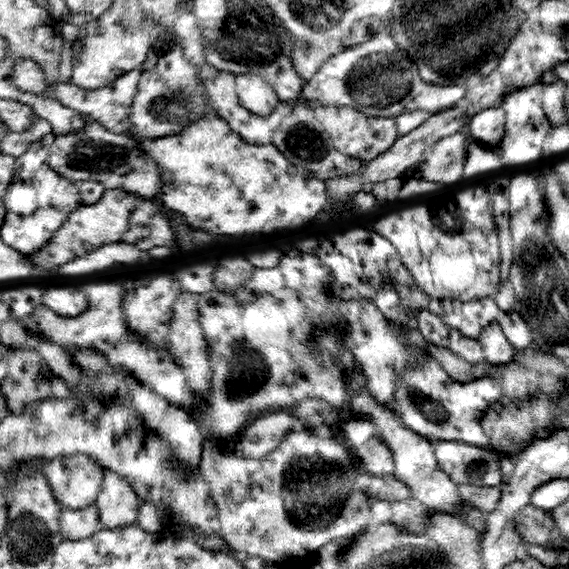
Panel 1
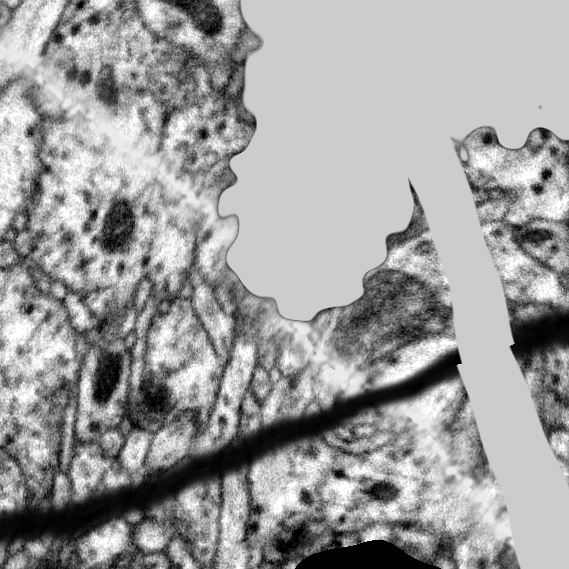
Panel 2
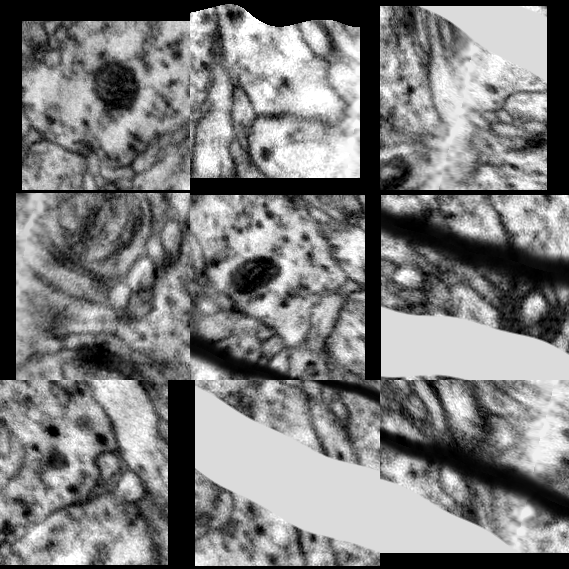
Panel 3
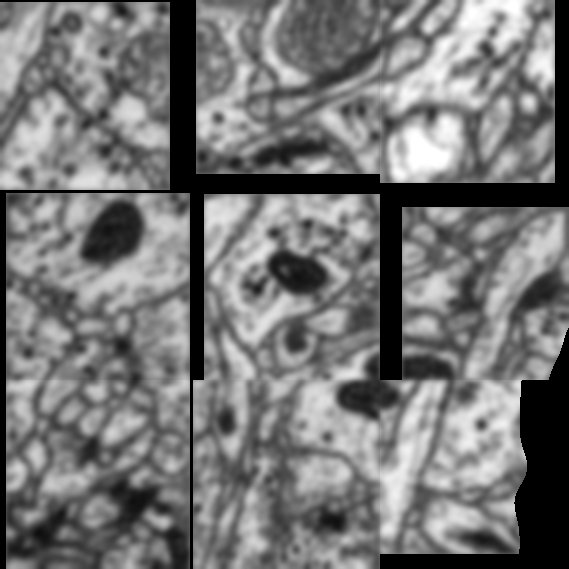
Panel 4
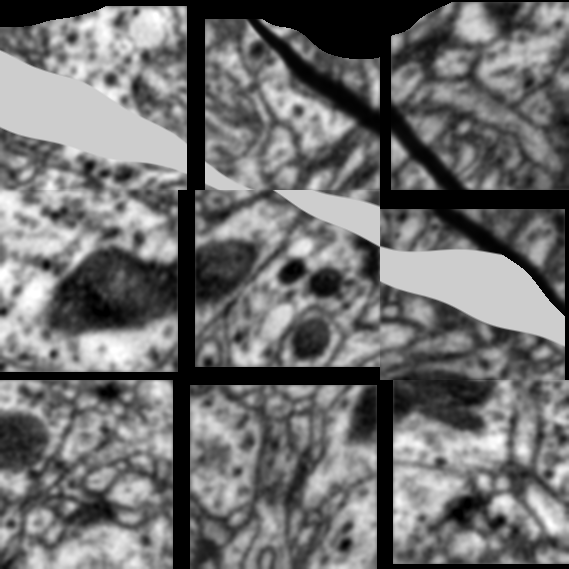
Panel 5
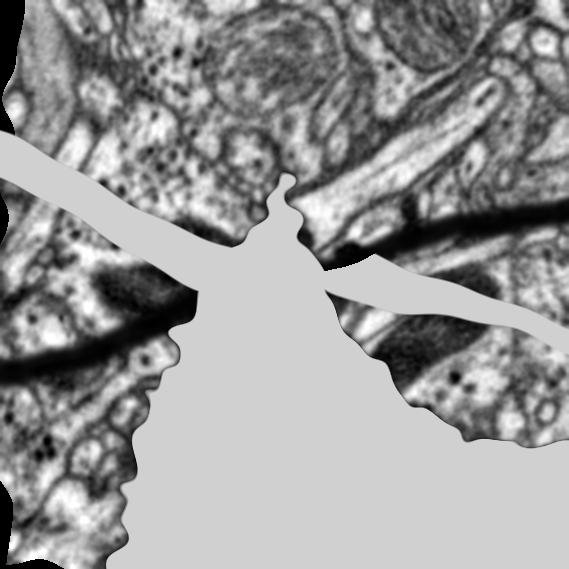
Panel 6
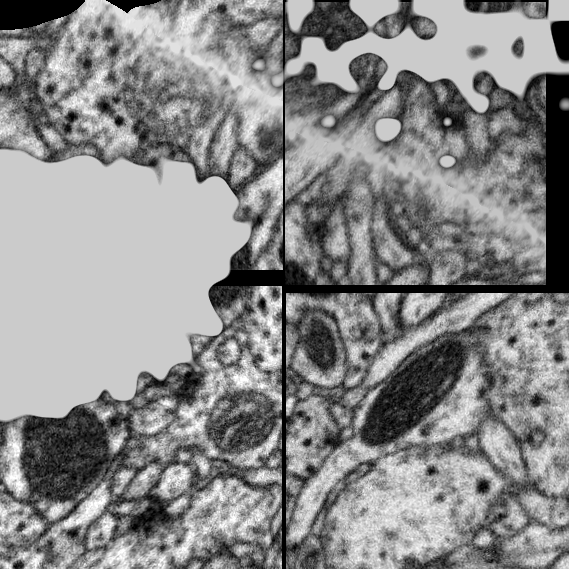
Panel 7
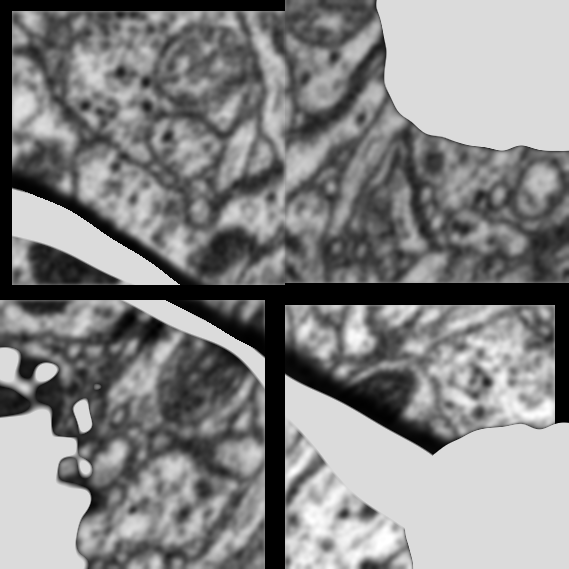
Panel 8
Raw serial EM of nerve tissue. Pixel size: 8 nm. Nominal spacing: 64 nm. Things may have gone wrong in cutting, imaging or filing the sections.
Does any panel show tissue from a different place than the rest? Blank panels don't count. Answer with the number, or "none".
1

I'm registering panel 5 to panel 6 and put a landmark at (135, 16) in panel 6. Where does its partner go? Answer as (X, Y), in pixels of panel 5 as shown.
(55, 57)

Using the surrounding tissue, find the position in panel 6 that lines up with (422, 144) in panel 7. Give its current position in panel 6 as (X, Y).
(502, 133)

